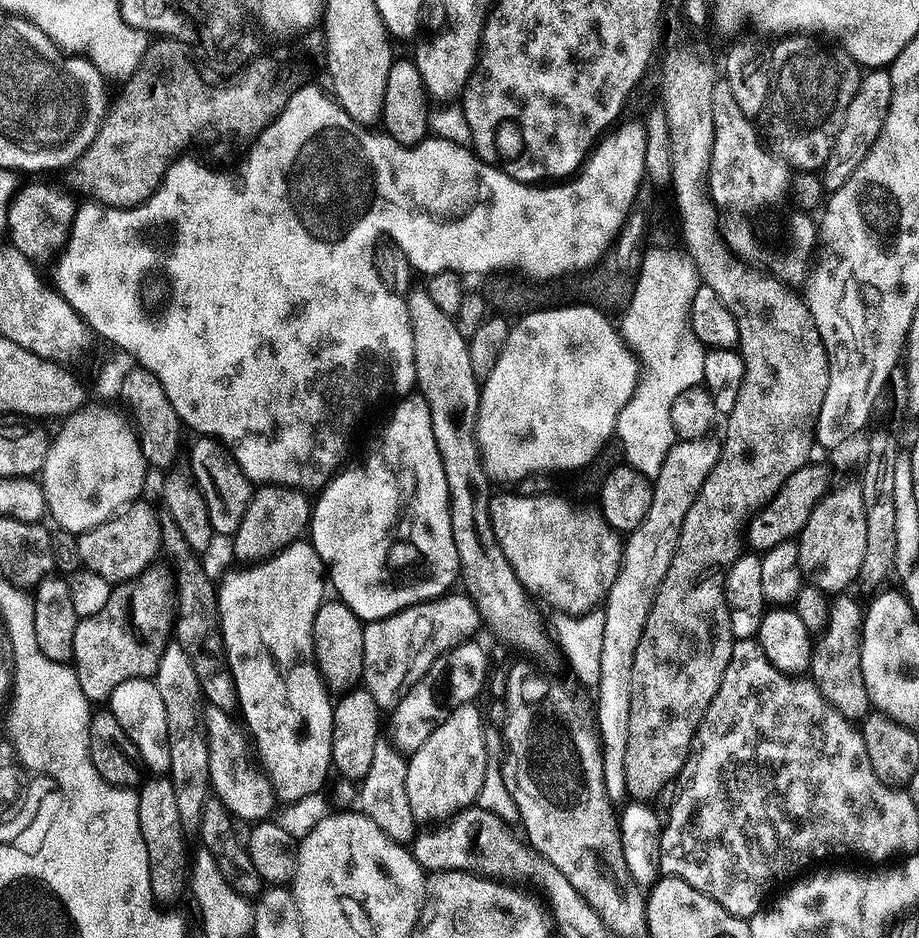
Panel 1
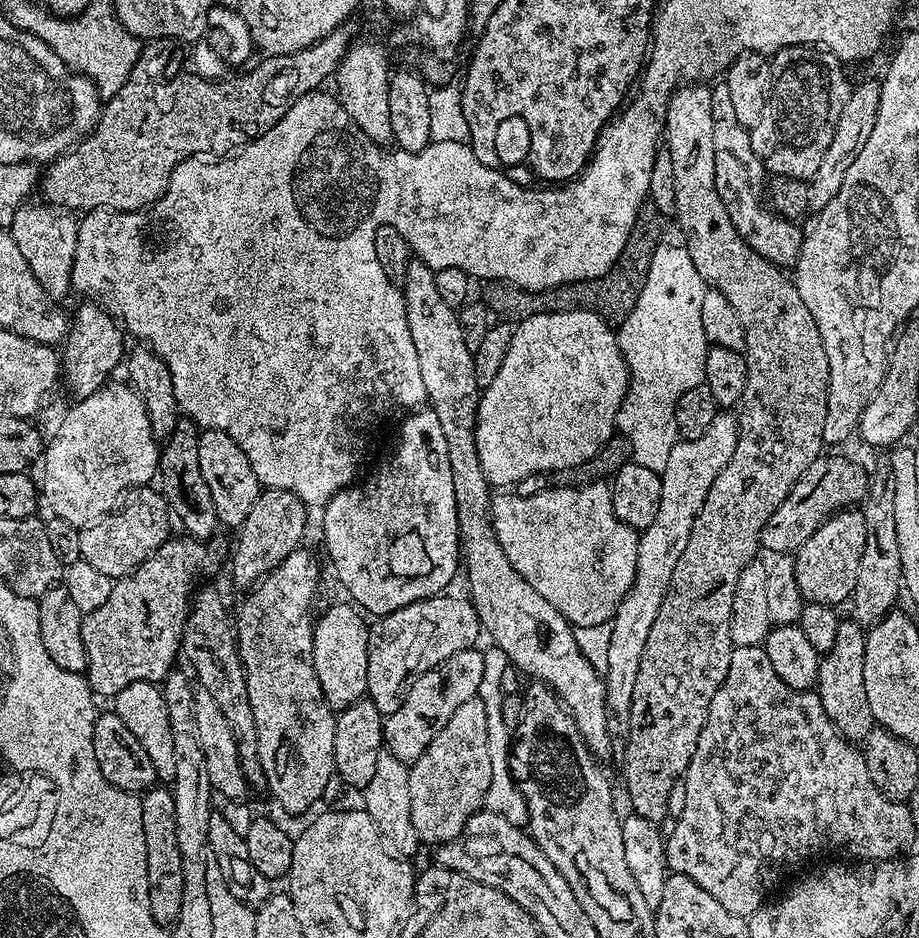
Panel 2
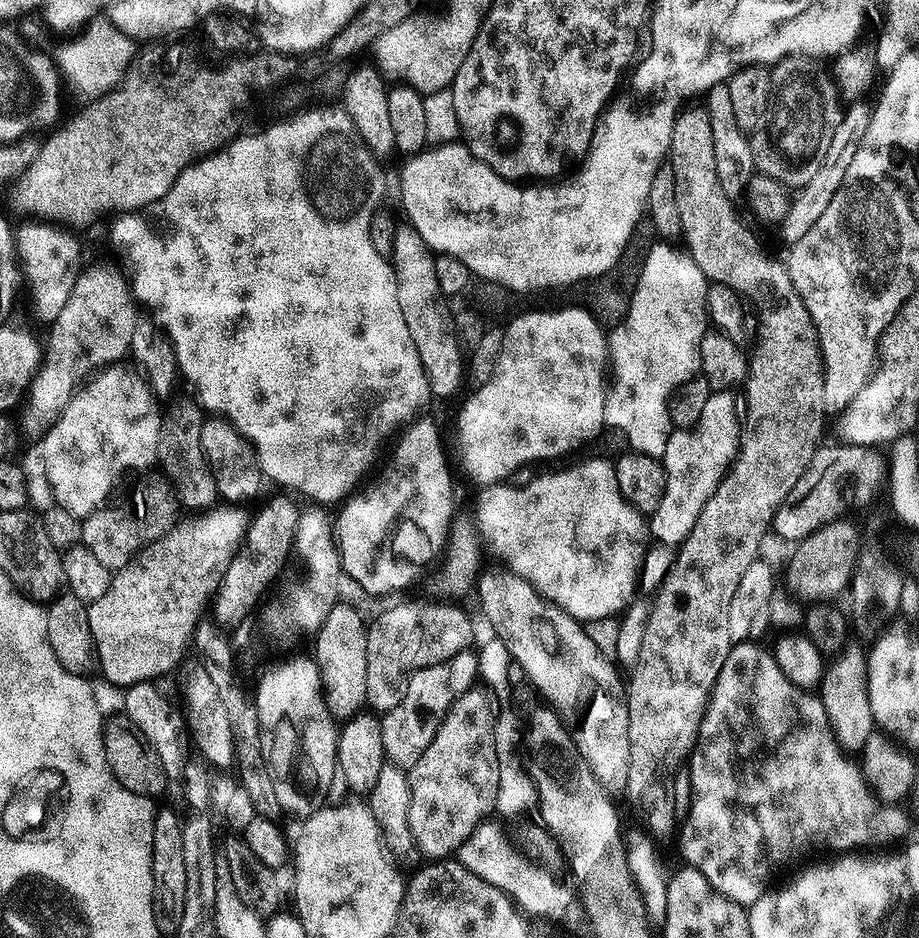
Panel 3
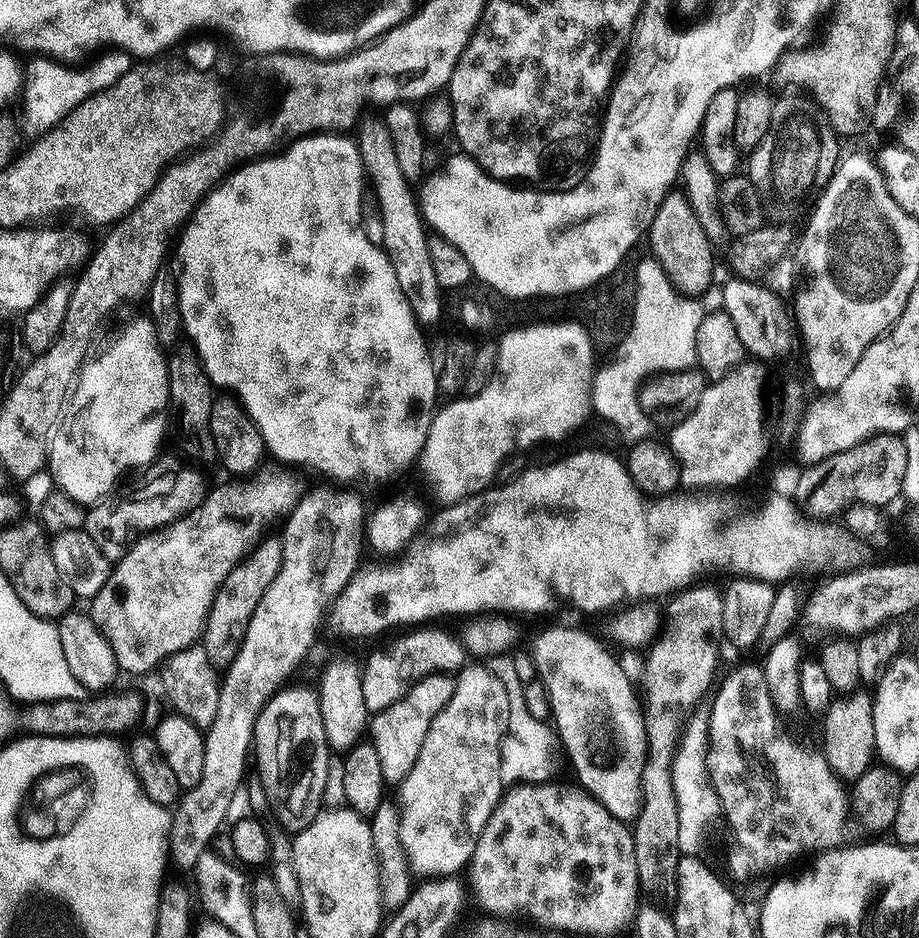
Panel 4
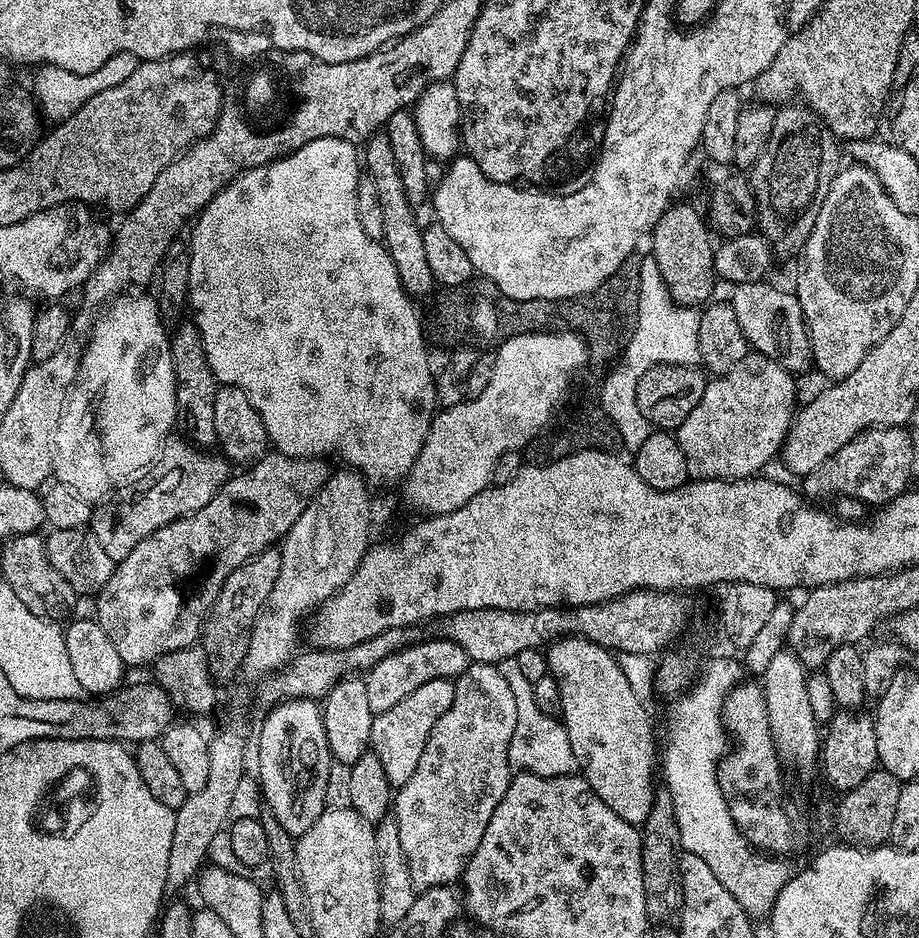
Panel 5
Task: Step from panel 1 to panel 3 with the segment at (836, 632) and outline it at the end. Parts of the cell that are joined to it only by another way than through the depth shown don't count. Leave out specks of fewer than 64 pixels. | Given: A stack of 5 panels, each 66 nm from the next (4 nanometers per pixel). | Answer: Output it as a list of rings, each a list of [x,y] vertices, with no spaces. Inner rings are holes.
[[[852,642],[833,660],[836,661],[833,664],[831,661],[825,667],[818,695],[824,704],[834,738],[841,749],[848,754],[860,754],[863,753],[868,739],[874,735],[874,721],[868,693],[868,658],[865,649],[860,649],[855,642]]]

